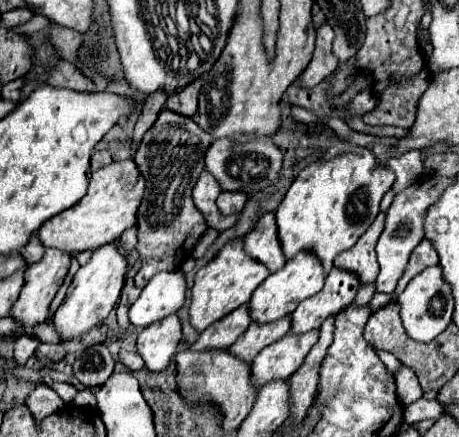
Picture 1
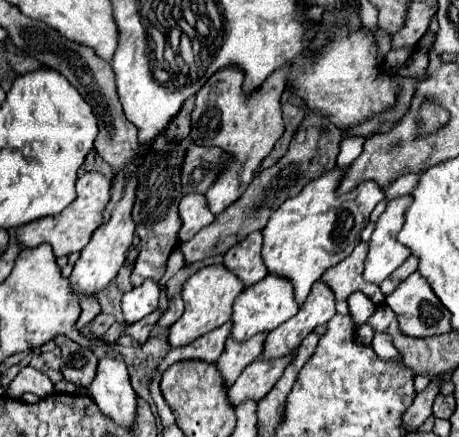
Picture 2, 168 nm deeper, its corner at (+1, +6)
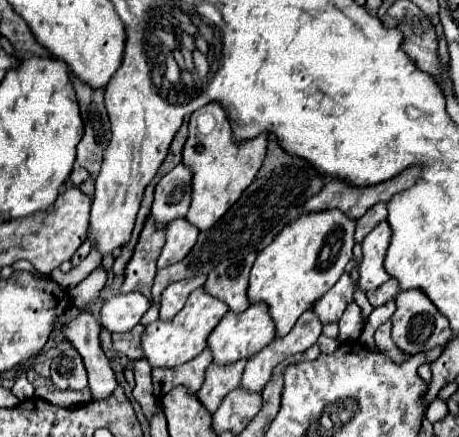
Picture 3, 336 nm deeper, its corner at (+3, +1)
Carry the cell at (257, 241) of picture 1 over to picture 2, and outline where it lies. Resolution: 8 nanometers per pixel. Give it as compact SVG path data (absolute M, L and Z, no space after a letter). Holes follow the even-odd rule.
M253 232L251 236L247 236L247 240L235 244L235 248L231 248L225 254L223 264L231 268L245 282L245 286L255 284L267 276L267 266L263 264L261 248L263 248L263 234Z

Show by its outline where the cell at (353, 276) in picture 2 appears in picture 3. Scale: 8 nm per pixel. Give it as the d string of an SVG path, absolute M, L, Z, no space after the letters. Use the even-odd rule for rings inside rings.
M347 273L341 275L341 279L313 305L313 313L319 317L323 325L327 323L339 323L345 307L353 301L353 281Z

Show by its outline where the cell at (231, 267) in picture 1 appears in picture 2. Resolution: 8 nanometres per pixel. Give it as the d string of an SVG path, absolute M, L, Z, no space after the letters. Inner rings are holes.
M211 264L201 270L197 270L193 276L187 278L183 284L183 300L185 300L185 312L183 316L169 328L169 342L171 346L185 346L191 340L203 336L211 328L217 328L225 324L231 318L231 308L235 298L243 292L243 284L239 284L239 278L233 276L229 268L223 268L223 264Z

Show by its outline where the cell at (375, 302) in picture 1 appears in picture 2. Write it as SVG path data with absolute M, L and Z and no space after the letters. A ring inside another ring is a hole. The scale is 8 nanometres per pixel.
M353 292L351 296L349 296L349 314L355 318L355 322L357 322L357 326L361 326L361 324L365 324L367 322L367 318L375 312L375 304L373 304L373 300L367 296L367 294L363 294L363 292Z

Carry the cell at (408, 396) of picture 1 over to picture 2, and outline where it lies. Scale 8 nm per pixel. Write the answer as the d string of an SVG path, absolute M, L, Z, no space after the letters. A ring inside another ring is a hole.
M375 334L371 346L373 346L373 350L375 350L375 354L377 354L379 358L401 362L399 350L395 350L395 346L391 344L391 336L387 336L387 334Z

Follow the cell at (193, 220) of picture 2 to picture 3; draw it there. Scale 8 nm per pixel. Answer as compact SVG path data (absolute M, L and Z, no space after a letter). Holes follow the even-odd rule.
M185 219L173 221L167 227L167 233L165 233L167 241L165 241L163 251L157 259L157 269L163 269L163 267L183 261L187 257L187 253L193 249L197 235L199 235L199 231L191 223L187 223Z

